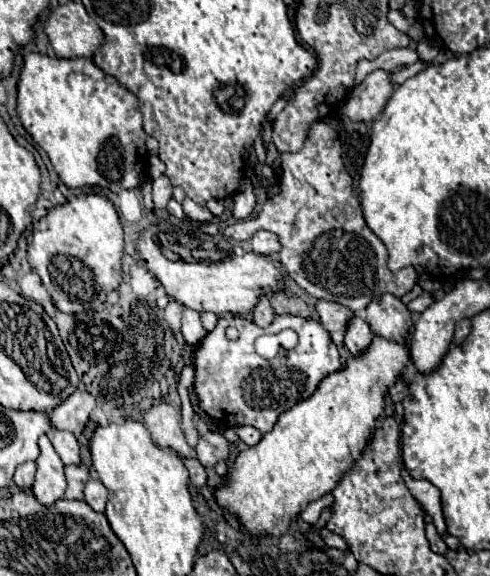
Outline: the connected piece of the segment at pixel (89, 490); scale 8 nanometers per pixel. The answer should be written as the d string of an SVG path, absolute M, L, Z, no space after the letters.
M88 480L86 488L84 488L84 494L86 494L86 502L96 510L96 512L104 512L106 508L106 500L108 500L108 490L106 486L100 482L100 480Z

